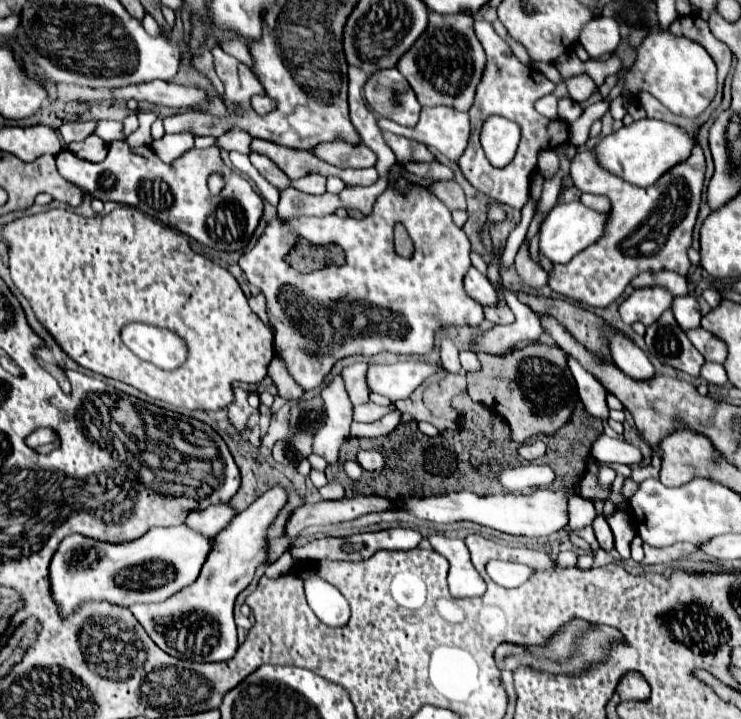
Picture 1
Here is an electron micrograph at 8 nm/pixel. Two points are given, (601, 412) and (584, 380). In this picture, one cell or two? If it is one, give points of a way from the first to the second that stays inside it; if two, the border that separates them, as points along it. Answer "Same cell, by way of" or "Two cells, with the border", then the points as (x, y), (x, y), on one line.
Same cell, by way of (595, 395)

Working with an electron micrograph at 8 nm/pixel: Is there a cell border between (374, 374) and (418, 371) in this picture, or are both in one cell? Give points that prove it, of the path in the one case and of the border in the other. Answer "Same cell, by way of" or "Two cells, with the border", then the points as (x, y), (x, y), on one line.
Same cell, by way of (398, 377)

